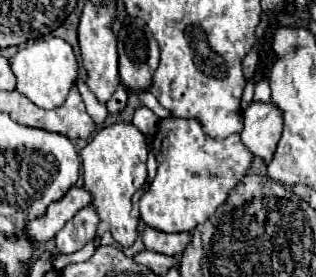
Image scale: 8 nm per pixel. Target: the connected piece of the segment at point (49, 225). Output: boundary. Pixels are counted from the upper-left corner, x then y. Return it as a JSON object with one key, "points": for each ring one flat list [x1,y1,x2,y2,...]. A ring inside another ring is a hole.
{"points":[[73,186,61,200,49,204,43,216,29,222,29,226,25,228,27,238,33,244,43,244,55,238,55,234,65,226,65,222,71,220,89,202,91,202,91,196,87,196,83,186]]}

